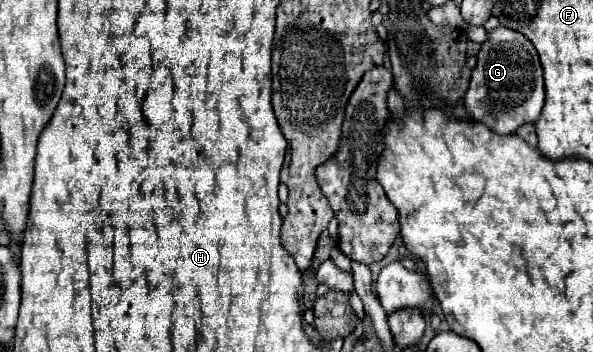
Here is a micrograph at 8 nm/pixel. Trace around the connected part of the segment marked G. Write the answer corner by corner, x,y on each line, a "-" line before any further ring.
495,27
477,55
477,67
465,93
465,109
471,119
485,123
501,135
515,133
523,123
535,123
545,103
543,67
533,43
509,27

